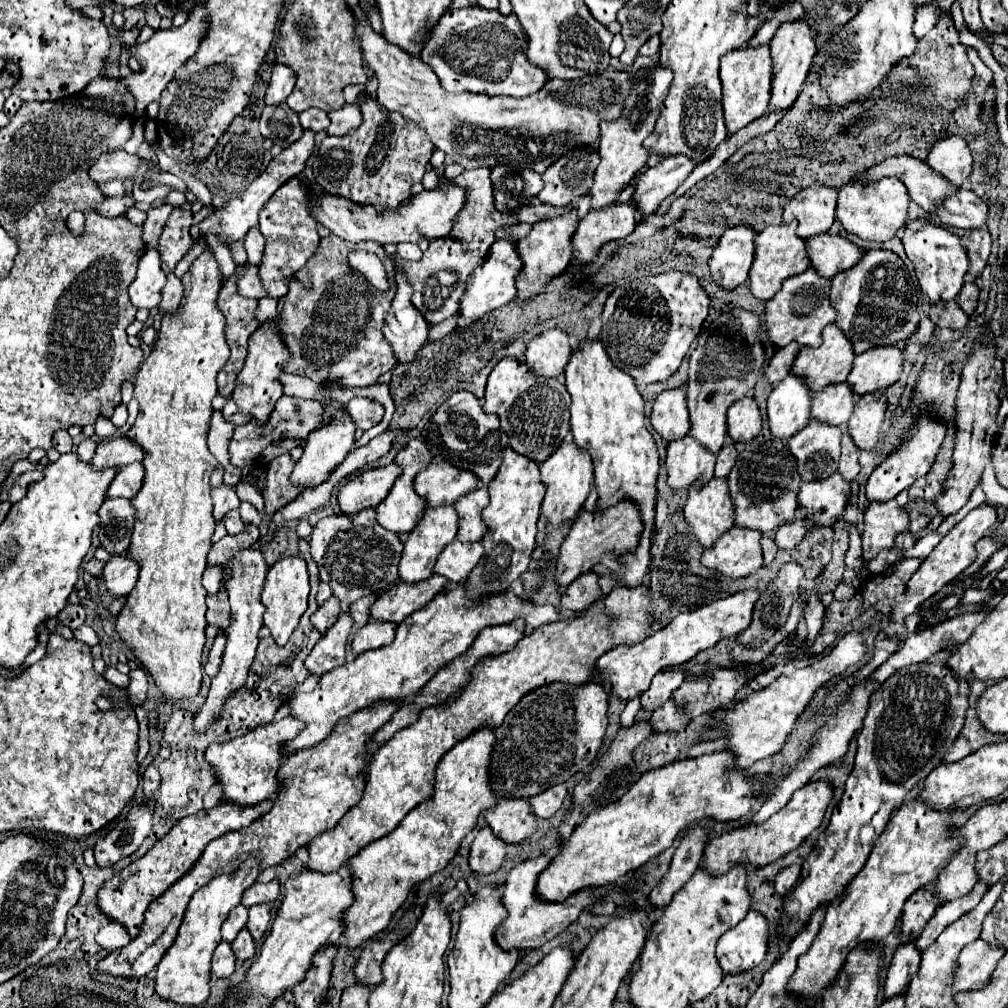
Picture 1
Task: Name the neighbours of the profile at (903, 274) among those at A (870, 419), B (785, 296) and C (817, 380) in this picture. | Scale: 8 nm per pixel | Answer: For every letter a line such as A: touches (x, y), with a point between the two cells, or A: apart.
A: apart
B: touches (831, 304)
C: touches (845, 336)

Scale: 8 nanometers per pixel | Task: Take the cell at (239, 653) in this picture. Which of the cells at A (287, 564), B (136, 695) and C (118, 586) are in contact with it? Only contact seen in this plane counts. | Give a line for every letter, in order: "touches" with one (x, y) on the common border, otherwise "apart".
A: touches (260, 598)
B: apart
C: apart

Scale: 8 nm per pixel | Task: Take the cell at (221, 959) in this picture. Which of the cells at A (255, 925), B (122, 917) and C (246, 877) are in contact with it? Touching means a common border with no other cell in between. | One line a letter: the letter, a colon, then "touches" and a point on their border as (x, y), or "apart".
A: apart
B: apart
C: touches (211, 958)

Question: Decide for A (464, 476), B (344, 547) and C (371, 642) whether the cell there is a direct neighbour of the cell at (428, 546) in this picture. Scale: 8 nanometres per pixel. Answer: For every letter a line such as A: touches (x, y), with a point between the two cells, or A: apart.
A: touches (439, 506)
B: touches (399, 561)
C: apart

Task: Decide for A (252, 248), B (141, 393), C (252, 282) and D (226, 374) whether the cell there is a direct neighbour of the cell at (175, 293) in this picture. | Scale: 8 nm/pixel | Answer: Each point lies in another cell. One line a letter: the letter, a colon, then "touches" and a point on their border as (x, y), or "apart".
A: apart
B: touches (180, 300)
C: apart
D: apart

